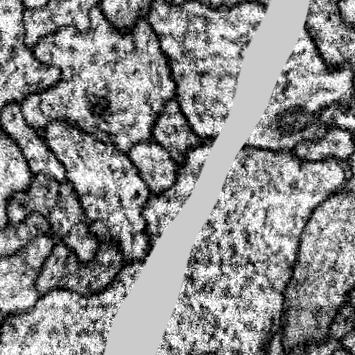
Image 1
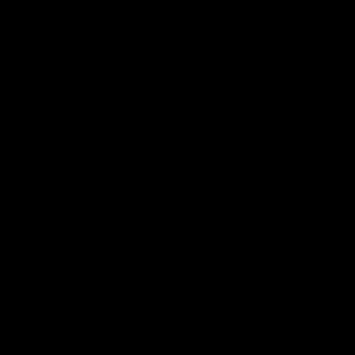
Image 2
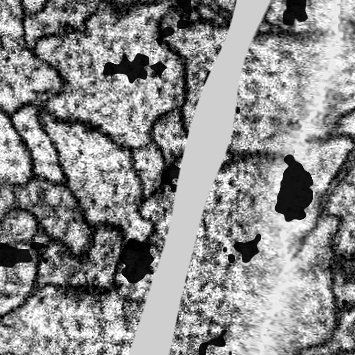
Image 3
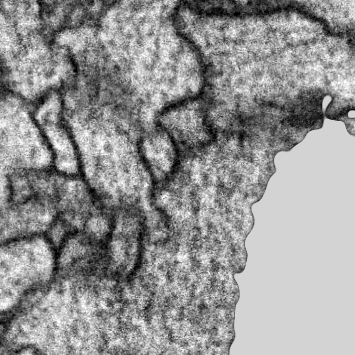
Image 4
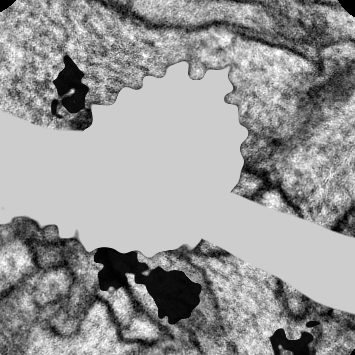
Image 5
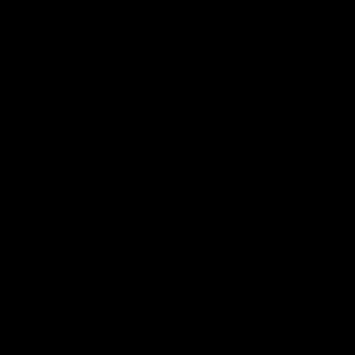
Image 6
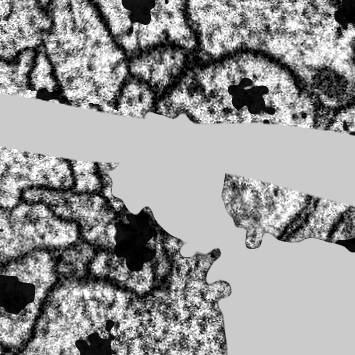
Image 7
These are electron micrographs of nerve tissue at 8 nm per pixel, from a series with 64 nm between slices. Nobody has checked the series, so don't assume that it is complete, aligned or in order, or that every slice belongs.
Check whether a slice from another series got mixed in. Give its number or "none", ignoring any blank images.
none

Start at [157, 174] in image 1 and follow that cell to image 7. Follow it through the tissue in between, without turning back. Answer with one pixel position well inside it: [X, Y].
[136, 106]

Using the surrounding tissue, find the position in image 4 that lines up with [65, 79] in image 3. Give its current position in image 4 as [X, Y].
[81, 72]

